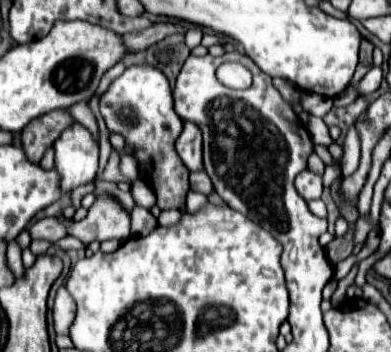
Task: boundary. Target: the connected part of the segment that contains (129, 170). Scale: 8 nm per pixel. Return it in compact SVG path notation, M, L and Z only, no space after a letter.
M121 156L120 170L123 170L123 174L125 174L128 180L137 180L139 170L135 158L131 158L131 156Z

